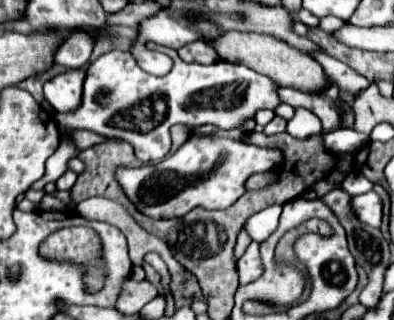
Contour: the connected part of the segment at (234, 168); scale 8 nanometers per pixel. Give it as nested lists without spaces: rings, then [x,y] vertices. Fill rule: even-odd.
[[[192,134],[186,140],[186,144],[180,146],[166,160],[162,160],[158,164],[144,166],[144,168],[134,168],[134,170],[120,168],[116,172],[116,176],[118,176],[118,182],[122,184],[126,196],[136,204],[136,208],[142,214],[146,214],[150,218],[180,218],[196,206],[202,206],[206,210],[230,208],[246,192],[246,188],[244,188],[246,176],[270,170],[280,162],[282,162],[282,154],[278,150],[266,150],[266,148],[250,146],[250,144],[230,140],[230,138],[222,138],[222,136],[216,136],[216,134]]]

